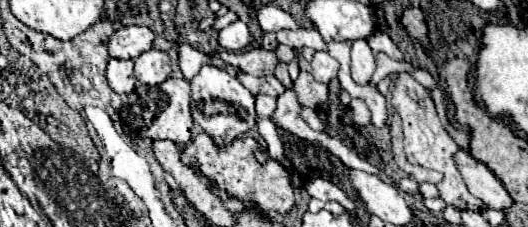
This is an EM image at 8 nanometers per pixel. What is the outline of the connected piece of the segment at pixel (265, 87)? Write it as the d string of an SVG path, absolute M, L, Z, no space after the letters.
M237 71L237 79L253 93L265 93L265 95L271 95L271 97L277 97L281 95L285 89L283 85L271 75L271 77L255 77L255 75L247 75L243 71Z

